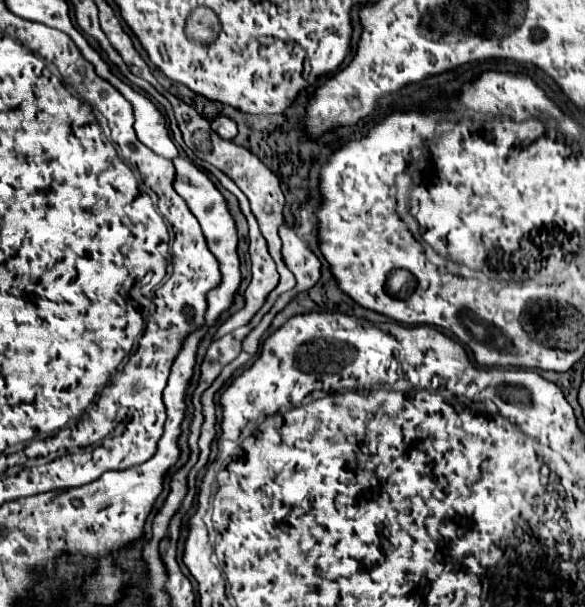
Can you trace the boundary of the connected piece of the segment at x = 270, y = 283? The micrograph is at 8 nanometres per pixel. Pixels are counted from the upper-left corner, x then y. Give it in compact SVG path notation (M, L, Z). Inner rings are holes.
M214 175L220 183L222 183L222 187L224 189L228 189L232 195L236 195L236 199L238 199L238 203L240 203L240 211L244 213L244 217L248 219L248 227L250 227L250 235L248 235L248 253L250 253L250 261L252 261L252 281L250 281L250 285L246 287L246 291L244 291L244 307L240 309L240 311L236 311L234 315L230 315L218 329L216 329L216 333L212 335L212 339L218 339L218 337L222 337L222 335L226 335L226 333L230 333L230 331L234 331L234 329L238 329L238 327L242 327L242 325L246 325L252 317L254 317L254 313L262 307L262 301L266 299L266 295L278 285L278 271L276 271L276 265L274 265L274 261L270 259L270 255L268 255L268 249L266 249L266 241L262 241L262 235L260 235L260 229L258 229L258 223L256 223L256 219L254 219L254 215L250 213L250 205L248 205L248 199L246 199L246 195L230 181L230 177L226 177L226 175Z

